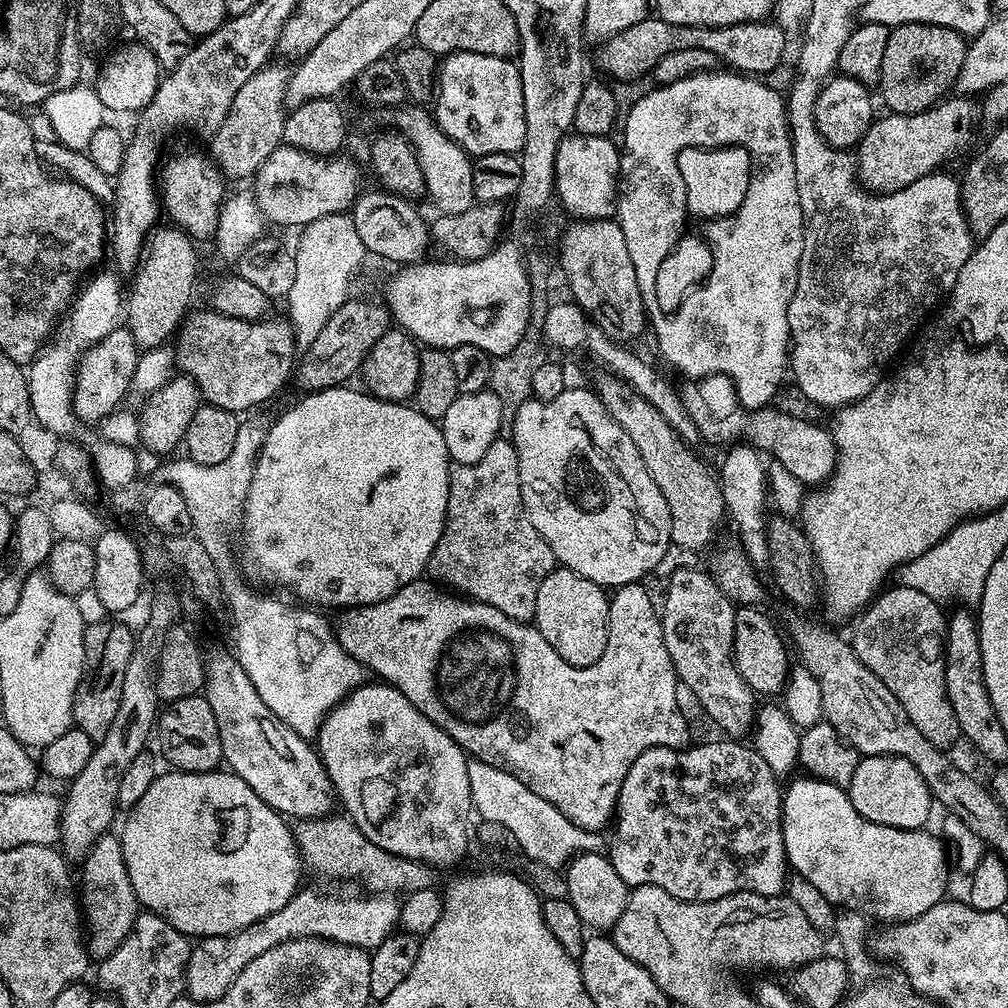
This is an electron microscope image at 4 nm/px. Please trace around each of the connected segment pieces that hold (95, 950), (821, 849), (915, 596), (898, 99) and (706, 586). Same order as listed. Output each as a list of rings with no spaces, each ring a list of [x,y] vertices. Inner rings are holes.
[[[119,835],[99,836],[84,855],[82,867],[84,869],[78,872],[78,899],[82,905],[82,920],[86,925],[88,954],[93,961],[99,962],[118,950],[126,934],[130,934],[138,915],[134,886],[130,886],[130,874],[126,874]]]
[[[815,776],[801,777],[783,789],[780,814],[784,824],[784,853],[793,873],[806,878],[837,909],[859,912],[865,918],[873,916],[876,920],[885,920],[883,923],[888,926],[918,918],[926,914],[930,906],[945,899],[950,860],[944,857],[946,844],[939,835],[931,836],[928,830],[891,828],[870,822],[854,810],[845,789]]]
[[[897,583],[896,588],[885,587],[855,621],[856,633],[850,636],[856,657],[874,673],[898,698],[906,718],[918,726],[918,731],[934,746],[951,749],[955,740],[961,739],[958,718],[946,694],[944,673],[944,634],[946,612],[937,601],[931,600],[922,590]]]
[[[903,24],[891,29],[878,85],[888,107],[885,109],[889,113],[901,112],[909,116],[936,107],[953,91],[967,53],[965,37],[937,24]]]
[[[680,568],[672,576],[672,581],[668,584],[668,593],[664,596],[664,604],[662,600],[662,607],[659,609],[660,614],[660,625],[664,631],[664,637],[666,638],[666,650],[670,650],[670,662],[674,662],[674,670],[676,671],[676,679],[681,685],[684,684],[692,691],[692,696],[697,700],[698,703],[704,707],[704,712],[721,728],[721,733],[727,734],[732,738],[743,737],[743,732],[749,731],[750,725],[754,720],[754,713],[757,711],[758,701],[757,693],[753,692],[752,687],[742,678],[742,674],[738,674],[736,669],[736,663],[732,661],[732,643],[734,642],[734,618],[736,617],[737,605],[730,599],[726,594],[722,594],[722,590],[716,581],[712,579],[711,575],[707,571],[699,572],[696,568]]]

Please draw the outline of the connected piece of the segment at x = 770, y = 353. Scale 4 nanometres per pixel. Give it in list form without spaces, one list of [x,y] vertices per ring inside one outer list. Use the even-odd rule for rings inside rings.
[[[713,70],[711,72],[699,72],[698,74],[694,74],[690,78],[682,78],[678,82],[674,82],[673,84],[661,84],[659,86],[653,87],[653,92],[648,92],[644,97],[641,98],[640,101],[637,102],[636,105],[633,106],[632,109],[628,112],[628,117],[623,117],[622,120],[622,128],[624,124],[624,144],[622,140],[622,147],[620,148],[620,171],[618,173],[618,199],[616,201],[616,214],[615,219],[618,221],[620,229],[622,230],[623,236],[626,238],[626,250],[630,250],[630,262],[634,262],[634,274],[638,278],[638,290],[642,294],[642,298],[644,299],[644,311],[646,313],[647,319],[650,321],[650,328],[656,331],[656,344],[660,347],[660,352],[664,355],[664,360],[668,364],[673,364],[674,367],[677,368],[678,371],[681,372],[684,376],[694,376],[694,378],[701,378],[708,375],[726,375],[729,379],[732,380],[733,386],[736,387],[737,390],[737,398],[739,400],[739,407],[744,410],[755,410],[757,408],[762,408],[773,403],[774,397],[777,395],[778,391],[781,390],[782,385],[785,383],[784,380],[784,372],[786,376],[786,369],[790,364],[790,337],[788,335],[788,307],[790,306],[790,302],[794,298],[794,290],[796,289],[796,283],[798,282],[798,270],[800,269],[800,259],[802,258],[802,246],[804,245],[804,215],[802,214],[802,206],[798,202],[798,182],[796,181],[796,171],[794,170],[794,154],[792,153],[792,137],[788,131],[788,113],[786,111],[786,100],[783,95],[780,96],[775,92],[774,89],[771,88],[768,84],[763,84],[765,81],[763,79],[757,78],[751,74],[741,74],[735,70],[723,70],[724,72],[720,72],[721,70]],[[737,149],[739,151],[744,151],[744,154],[747,155],[749,164],[748,164],[748,177],[745,181],[744,194],[740,197],[740,201],[737,201],[733,208],[729,209],[727,213],[722,212],[711,212],[711,213],[697,213],[696,209],[693,209],[691,206],[691,201],[689,199],[689,194],[687,192],[687,183],[685,180],[682,180],[682,169],[678,163],[678,156],[680,156],[682,150],[699,150],[705,152],[707,150],[731,150]],[[688,224],[704,224],[703,230],[701,229],[701,235],[703,236],[703,240],[706,246],[710,249],[713,256],[713,264],[712,268],[709,270],[709,274],[702,283],[702,289],[704,289],[704,296],[699,296],[696,290],[693,290],[688,293],[684,300],[681,301],[680,305],[673,313],[666,314],[661,310],[658,306],[658,297],[655,294],[655,282],[658,277],[658,270],[661,269],[662,262],[665,261],[666,256],[670,254],[672,250],[676,246],[678,246],[678,242],[682,241],[682,238],[688,237],[692,234],[691,229],[688,228]]]

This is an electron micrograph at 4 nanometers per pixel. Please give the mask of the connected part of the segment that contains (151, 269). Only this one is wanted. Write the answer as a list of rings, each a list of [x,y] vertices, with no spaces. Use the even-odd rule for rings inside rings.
[[[177,226],[157,227],[148,242],[132,280],[132,293],[126,296],[126,326],[134,334],[134,342],[141,350],[167,345],[173,339],[185,318],[189,315],[188,303],[192,300],[192,291],[196,288],[196,267],[200,260],[196,257],[197,241]]]

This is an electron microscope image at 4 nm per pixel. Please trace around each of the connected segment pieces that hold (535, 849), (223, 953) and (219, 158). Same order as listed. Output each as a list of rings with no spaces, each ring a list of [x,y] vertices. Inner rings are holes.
[[[472,758],[468,762],[470,774],[470,794],[475,815],[480,820],[500,822],[510,830],[516,839],[515,847],[525,852],[529,861],[545,863],[546,866],[563,869],[572,857],[581,852],[603,853],[606,840],[600,832],[587,832],[579,828],[558,806],[546,802],[546,798],[538,798],[534,790],[530,790],[514,774],[494,764],[487,764]]]
[[[307,886],[301,887],[290,898],[290,902],[282,906],[282,910],[271,912],[266,918],[237,932],[225,936],[203,937],[193,947],[188,959],[188,969],[184,971],[187,995],[205,1002],[222,998],[222,994],[230,990],[234,978],[238,978],[238,974],[242,974],[242,970],[246,970],[246,966],[250,966],[250,962],[258,958],[258,954],[266,954],[266,950],[274,950],[274,946],[287,940],[317,936],[355,948],[377,948],[397,927],[401,901],[392,894],[369,894],[359,887],[340,887],[344,888],[337,892],[315,892]]]
[[[276,63],[265,64],[244,83],[242,90],[238,90],[222,126],[218,126],[218,130],[211,133],[210,152],[225,177],[255,177],[262,162],[266,162],[266,158],[270,158],[270,154],[274,154],[274,150],[284,144],[284,95],[288,89],[290,68]]]

